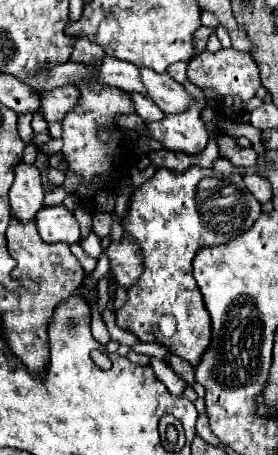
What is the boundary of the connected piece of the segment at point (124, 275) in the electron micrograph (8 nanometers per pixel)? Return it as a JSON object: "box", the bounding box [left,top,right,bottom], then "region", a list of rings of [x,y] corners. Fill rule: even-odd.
{"box":[107,238,143,288],"region":[[[123,238],[121,244],[109,244],[107,256],[111,262],[111,272],[115,274],[117,284],[123,288],[129,288],[133,280],[137,280],[143,272],[143,260],[141,252],[137,250],[139,246],[133,244],[129,238]]]}

